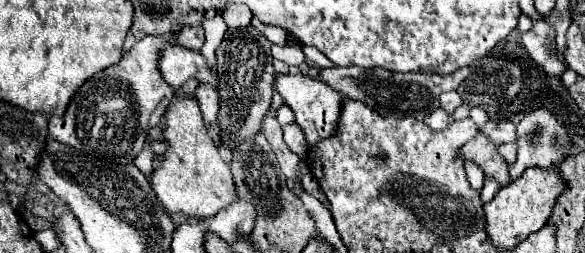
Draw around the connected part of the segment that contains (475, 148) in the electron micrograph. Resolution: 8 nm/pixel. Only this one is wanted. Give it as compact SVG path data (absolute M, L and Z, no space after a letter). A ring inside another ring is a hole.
M476 135L472 141L468 141L460 151L462 161L472 161L476 163L486 177L492 177L500 187L510 183L508 175L508 165L506 161L498 155L496 145L492 145L484 135Z

